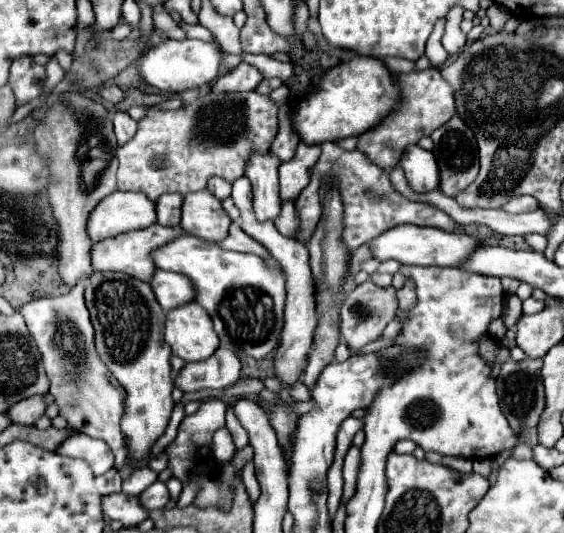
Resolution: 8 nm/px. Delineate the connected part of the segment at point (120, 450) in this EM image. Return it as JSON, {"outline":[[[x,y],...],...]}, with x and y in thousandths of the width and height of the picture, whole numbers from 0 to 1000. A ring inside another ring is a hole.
{"outline":[[[151,523],[110,557],[82,557],[46,568],[28,583],[43,595],[53,629],[60,632],[82,704],[89,711],[89,741],[96,741],[106,779],[117,782],[131,809],[152,812],[167,824],[181,824],[199,842],[206,880],[223,869],[220,816],[213,812],[213,779],[220,767],[220,730],[181,685],[167,655],[167,617],[152,580],[149,546]]]}

